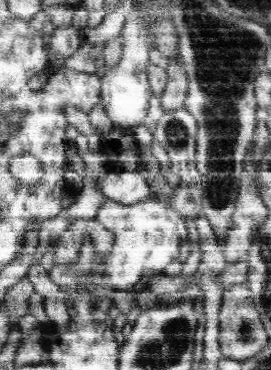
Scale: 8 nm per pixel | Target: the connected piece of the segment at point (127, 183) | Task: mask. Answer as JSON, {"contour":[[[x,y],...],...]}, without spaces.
{"contour":[[[106,172],[97,180],[97,187],[106,199],[113,199],[119,204],[135,204],[147,200],[151,196],[151,189],[146,179],[131,172]]]}

